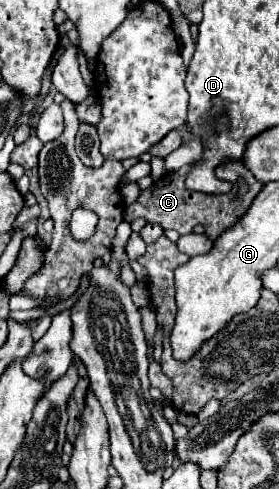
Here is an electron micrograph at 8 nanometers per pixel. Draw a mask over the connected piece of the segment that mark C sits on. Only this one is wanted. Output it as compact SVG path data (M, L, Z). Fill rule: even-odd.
M183 166L175 172L167 172L159 182L155 182L151 188L143 190L139 200L131 206L127 206L127 214L125 220L135 220L135 218L145 218L147 222L159 224L163 228L173 228L179 234L189 234L193 230L195 224L203 224L205 226L205 234L207 238L215 240L221 232L225 232L227 228L235 226L241 216L249 210L251 202L255 200L255 196L261 192L263 184L243 166L243 178L249 184L249 192L245 196L241 196L239 200L231 200L231 194L203 194L203 192L193 192L185 186L185 176L191 170L191 166Z

